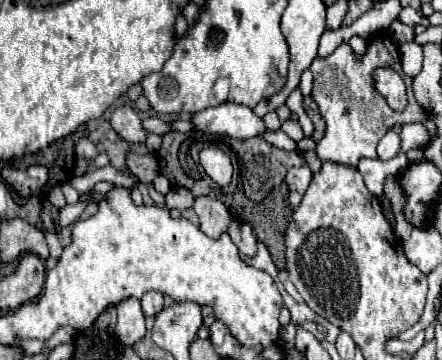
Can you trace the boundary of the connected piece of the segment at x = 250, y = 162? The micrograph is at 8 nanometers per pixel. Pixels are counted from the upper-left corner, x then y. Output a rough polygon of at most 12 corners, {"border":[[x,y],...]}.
{"border":[[262,136],[228,144],[242,162],[244,194],[254,202],[282,184],[298,152]]}

